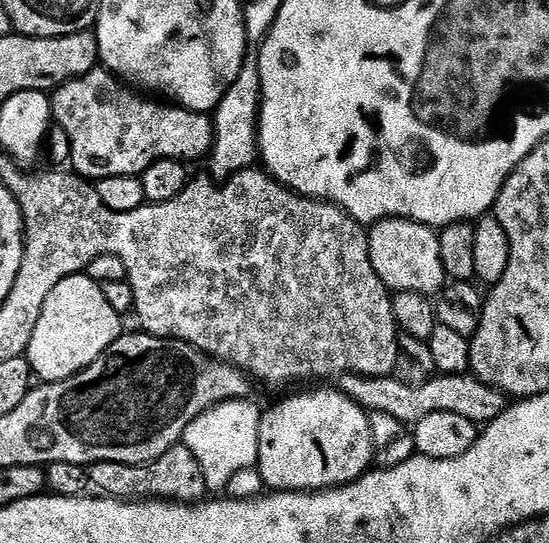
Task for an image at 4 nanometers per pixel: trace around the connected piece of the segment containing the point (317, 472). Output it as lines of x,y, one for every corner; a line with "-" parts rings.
340,388
313,389
310,393
297,393
294,397
289,397
286,401
281,401
278,405
271,406
270,409
266,408
261,414
261,422
259,423
259,455
257,456
255,467
261,473
262,479
265,480
266,486
270,490
283,493
307,493
318,489
336,489
338,485
349,485
353,481
358,481
370,466
374,464
374,461
375,446
373,436
371,435
371,427
369,426
369,413
350,400
345,393
341,392

